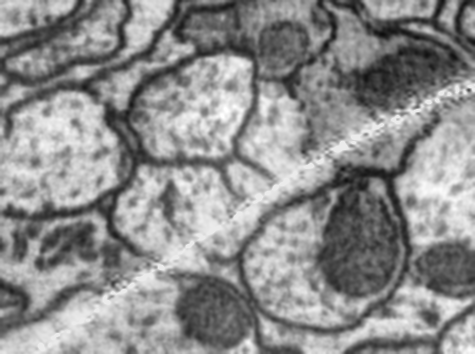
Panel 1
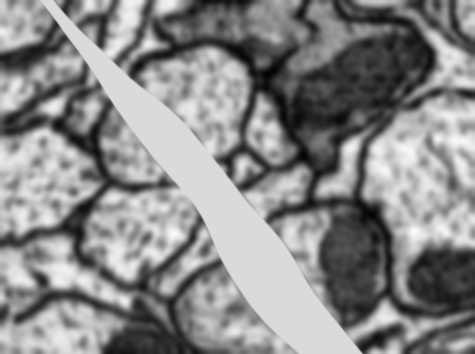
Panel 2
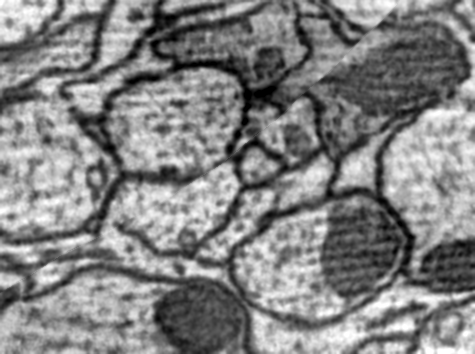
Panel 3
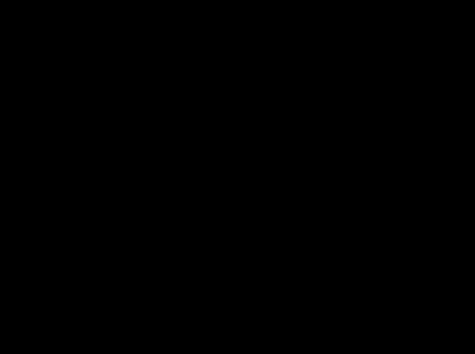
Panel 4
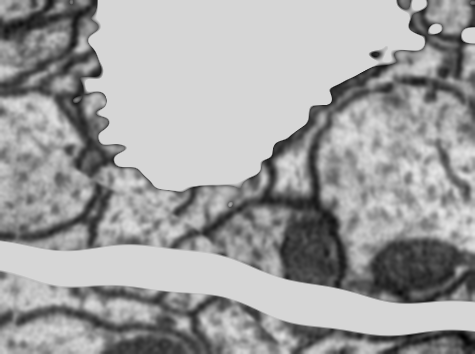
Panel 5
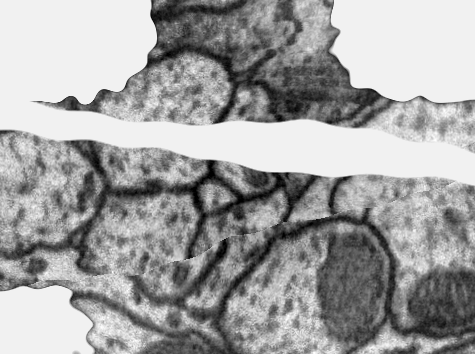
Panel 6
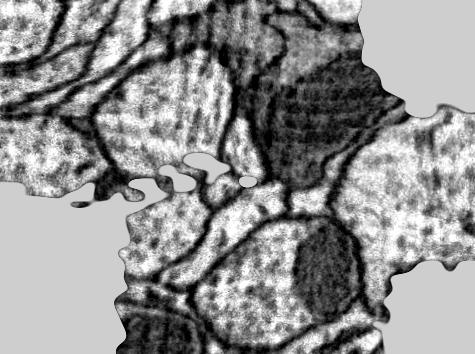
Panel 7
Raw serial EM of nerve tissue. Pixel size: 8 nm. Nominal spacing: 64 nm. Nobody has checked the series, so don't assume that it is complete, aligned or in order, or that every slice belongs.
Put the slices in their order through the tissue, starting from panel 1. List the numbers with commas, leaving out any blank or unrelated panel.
1, 3, 6, 2, 7, 5

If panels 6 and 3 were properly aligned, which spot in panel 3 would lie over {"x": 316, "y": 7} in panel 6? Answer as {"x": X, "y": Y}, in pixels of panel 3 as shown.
{"x": 317, "y": 36}

